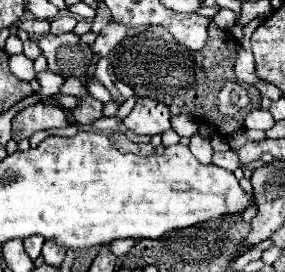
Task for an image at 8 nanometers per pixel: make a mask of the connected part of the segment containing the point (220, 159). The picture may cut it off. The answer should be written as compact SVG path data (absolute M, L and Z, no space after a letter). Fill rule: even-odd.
M228 150L228 152L214 152L212 164L220 166L220 168L226 168L226 170L230 170L230 172L234 172L236 168L240 168L240 160L238 160L238 156L236 156L234 150Z

